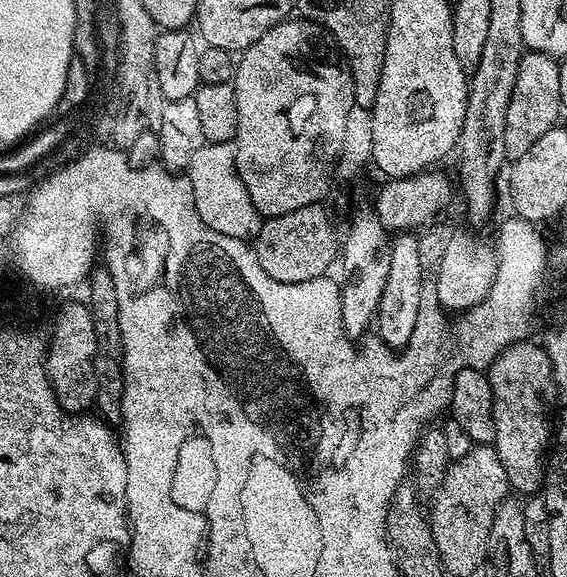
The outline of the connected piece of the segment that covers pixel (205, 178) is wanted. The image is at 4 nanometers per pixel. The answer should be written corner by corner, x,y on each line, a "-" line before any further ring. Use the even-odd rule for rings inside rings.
229,143
202,145
196,152
192,165
195,176
191,179
191,191
195,195
195,207
203,223
207,223
207,227
219,231
219,235
231,235
240,241
249,241
256,238
263,218
255,203
251,203
251,195
247,195
247,187
243,187
239,179
233,151
234,146

